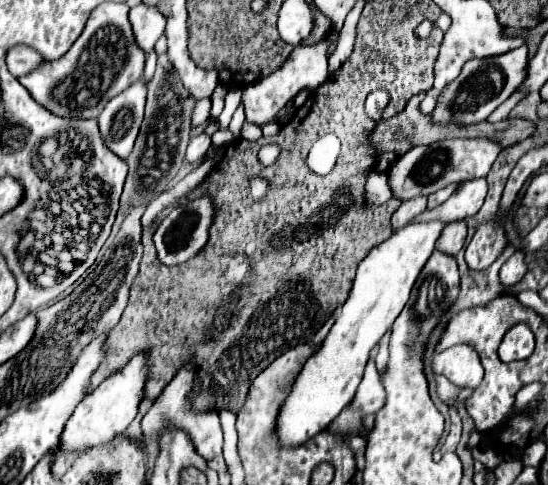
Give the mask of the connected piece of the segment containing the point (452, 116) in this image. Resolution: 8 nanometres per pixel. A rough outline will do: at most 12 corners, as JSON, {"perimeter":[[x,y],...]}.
{"perimeter":[[527,47],[471,59],[431,113],[485,121],[519,89]]}

